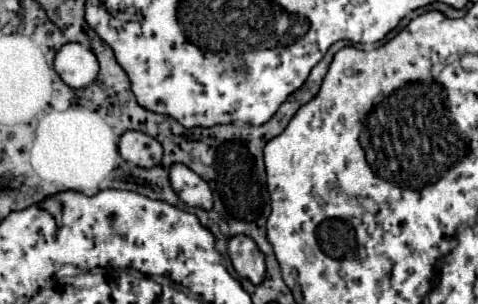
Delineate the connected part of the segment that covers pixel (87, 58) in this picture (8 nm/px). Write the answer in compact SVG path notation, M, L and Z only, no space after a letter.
M65 44L55 56L55 72L71 88L87 88L95 82L99 64L95 54L81 44Z

